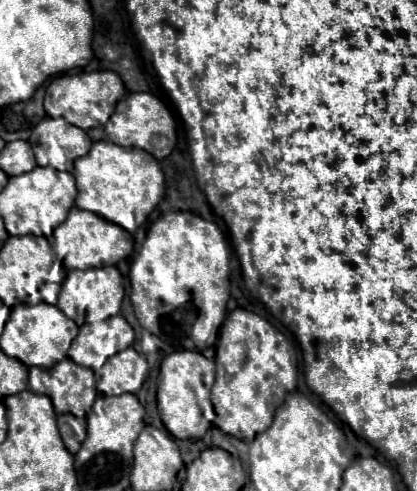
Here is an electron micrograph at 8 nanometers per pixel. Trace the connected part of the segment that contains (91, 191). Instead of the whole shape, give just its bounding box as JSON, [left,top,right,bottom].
[73,140,165,232]

